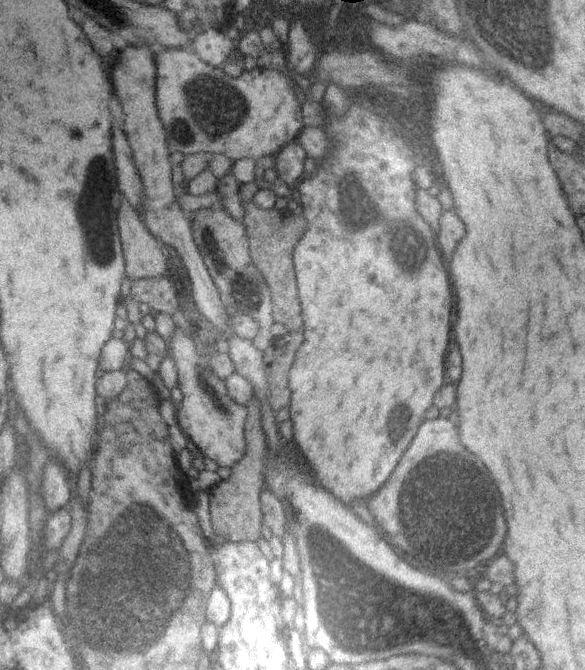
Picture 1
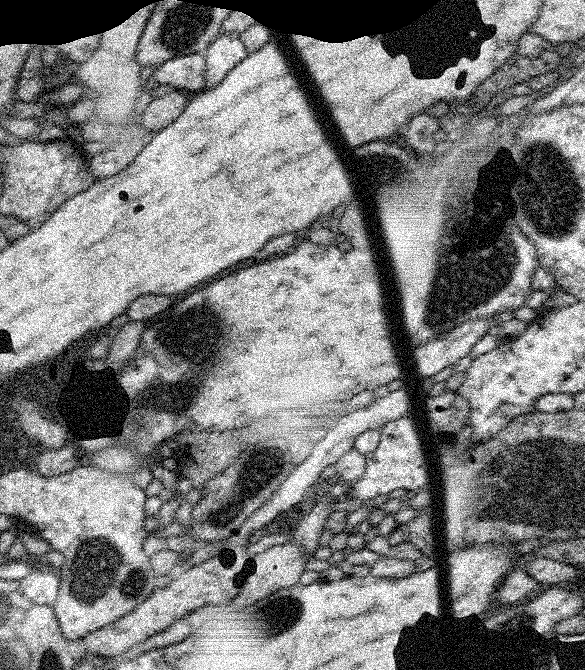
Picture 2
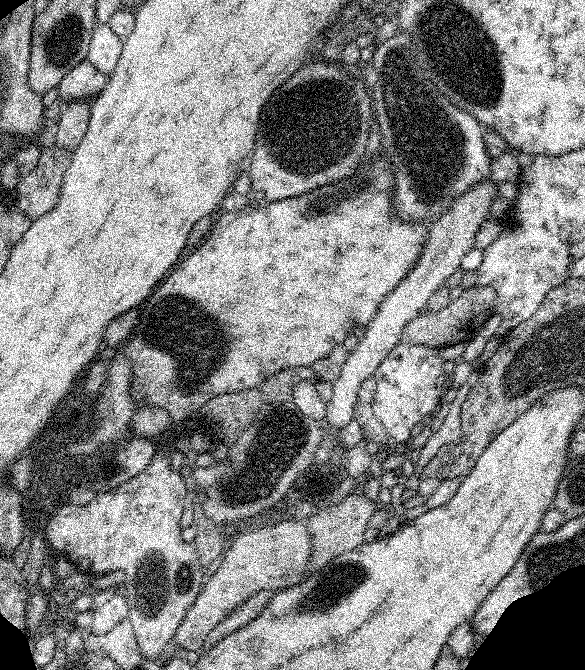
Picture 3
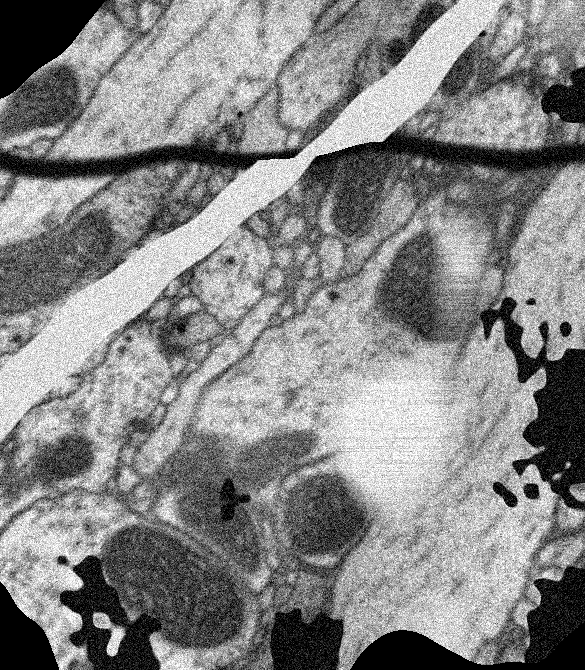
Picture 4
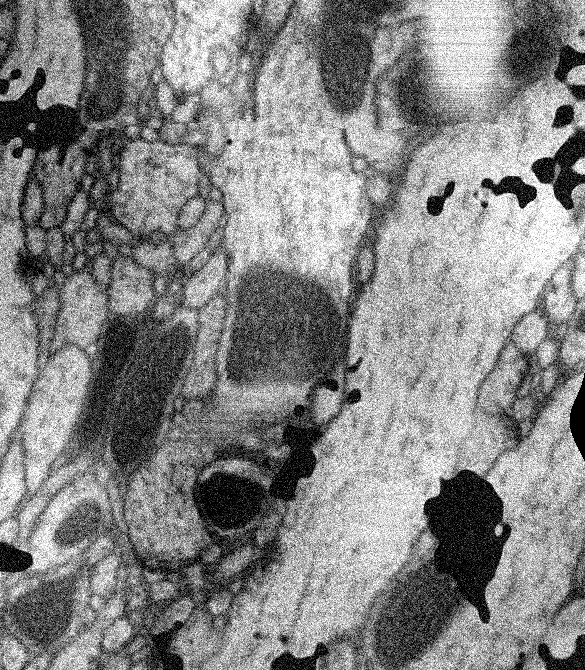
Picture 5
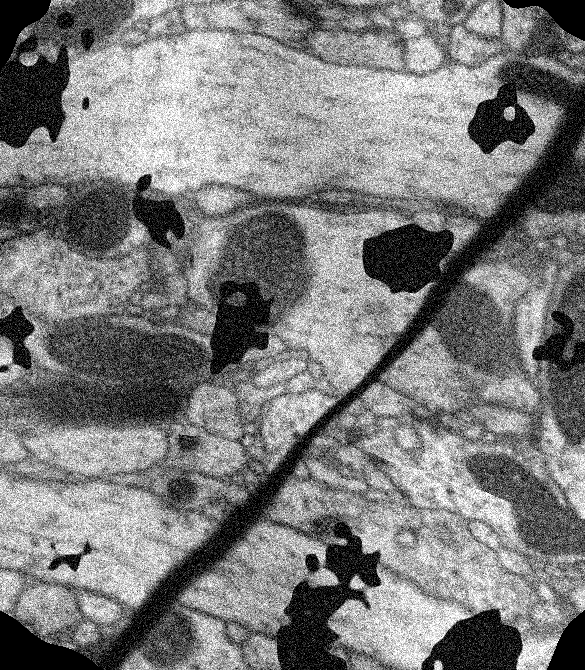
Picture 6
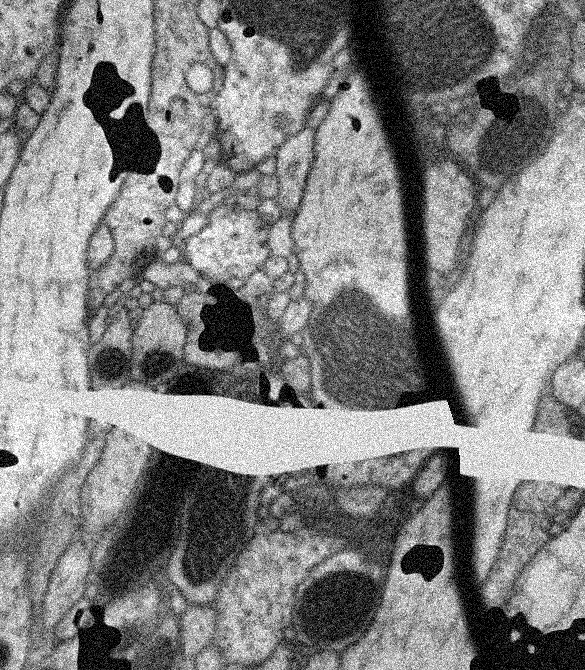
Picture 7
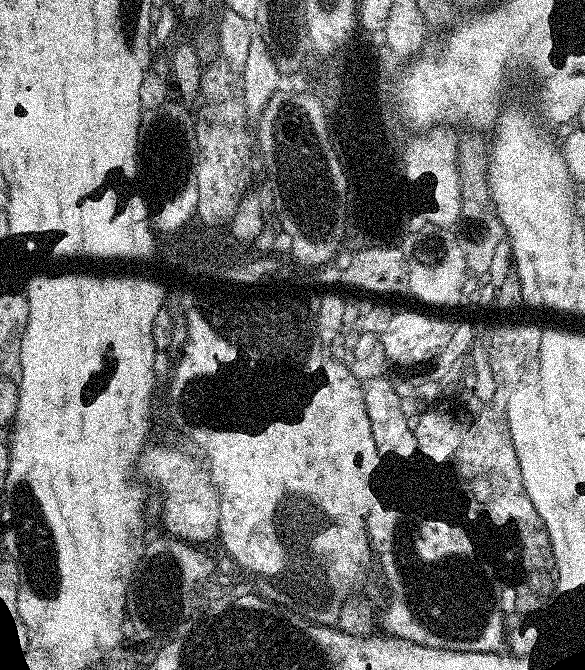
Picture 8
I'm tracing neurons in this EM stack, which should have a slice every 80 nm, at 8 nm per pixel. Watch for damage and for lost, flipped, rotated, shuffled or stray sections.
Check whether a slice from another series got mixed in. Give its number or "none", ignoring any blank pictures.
none

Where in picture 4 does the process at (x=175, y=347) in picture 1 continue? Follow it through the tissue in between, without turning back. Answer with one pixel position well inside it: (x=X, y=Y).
(x=229, y=280)

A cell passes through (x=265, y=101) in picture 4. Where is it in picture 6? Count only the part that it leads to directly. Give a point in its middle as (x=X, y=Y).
(x=198, y=445)

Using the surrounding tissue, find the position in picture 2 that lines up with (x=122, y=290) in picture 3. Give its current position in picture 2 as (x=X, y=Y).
(x=167, y=273)

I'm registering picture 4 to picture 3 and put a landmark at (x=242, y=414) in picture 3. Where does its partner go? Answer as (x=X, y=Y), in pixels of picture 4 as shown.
(x=384, y=208)

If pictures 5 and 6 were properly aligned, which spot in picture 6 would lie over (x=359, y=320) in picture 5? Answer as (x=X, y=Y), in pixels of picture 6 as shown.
(x=291, y=192)

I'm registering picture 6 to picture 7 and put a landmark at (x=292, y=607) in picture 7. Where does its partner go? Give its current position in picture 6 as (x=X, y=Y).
(x=84, y=244)

